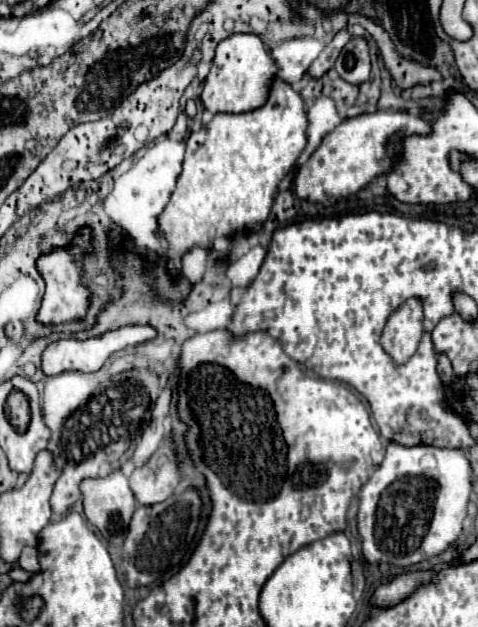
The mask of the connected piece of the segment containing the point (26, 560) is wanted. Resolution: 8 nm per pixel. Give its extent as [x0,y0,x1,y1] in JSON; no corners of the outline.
[18,548,40,574]

